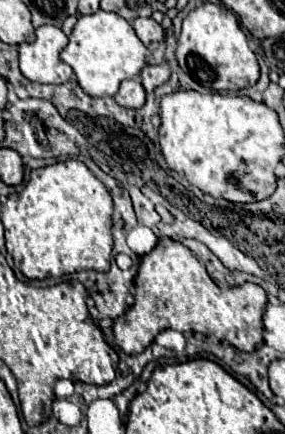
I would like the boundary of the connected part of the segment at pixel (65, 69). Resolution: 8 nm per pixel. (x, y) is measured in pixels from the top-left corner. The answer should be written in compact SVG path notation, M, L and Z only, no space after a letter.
M46 25L36 29L34 43L20 45L20 71L26 79L38 83L66 83L74 71L70 65L60 61L60 53L66 47L68 37L60 27Z

